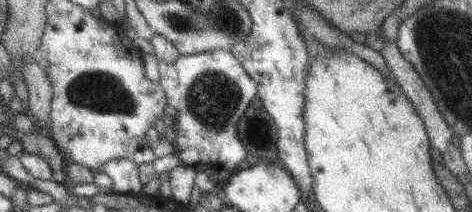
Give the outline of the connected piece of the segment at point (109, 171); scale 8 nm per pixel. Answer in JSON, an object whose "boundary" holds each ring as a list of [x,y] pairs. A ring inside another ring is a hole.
{"boundary":[[[116,158],[105,162],[100,170],[113,181],[115,193],[139,194],[143,185],[137,166],[131,158]]]}

